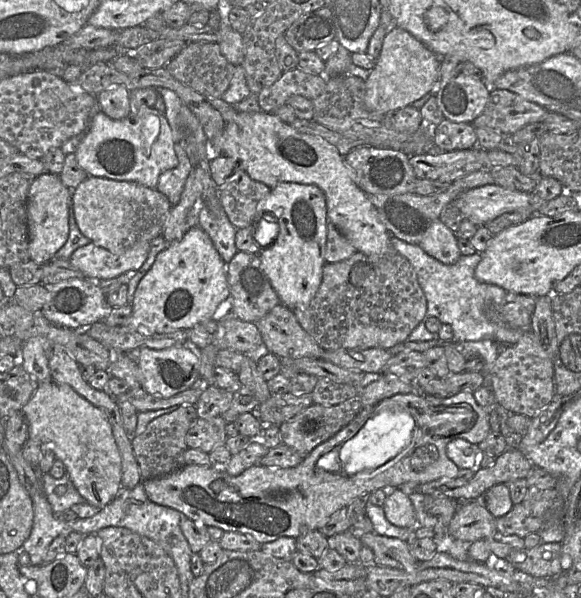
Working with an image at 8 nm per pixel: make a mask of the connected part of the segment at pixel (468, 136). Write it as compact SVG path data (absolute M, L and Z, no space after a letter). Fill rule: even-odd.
M442 120L434 130L433 143L439 151L467 150L477 146L476 128L470 123Z

